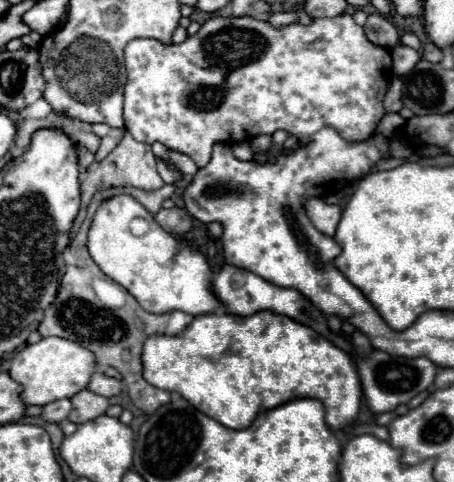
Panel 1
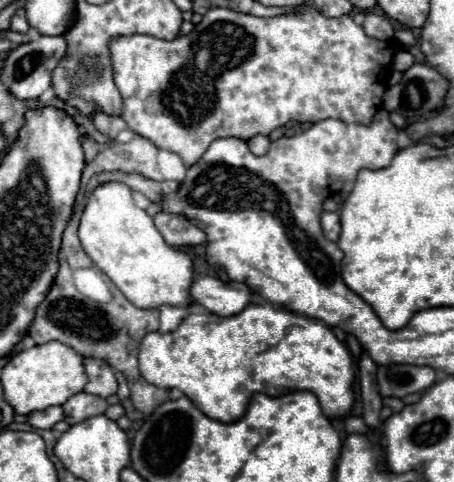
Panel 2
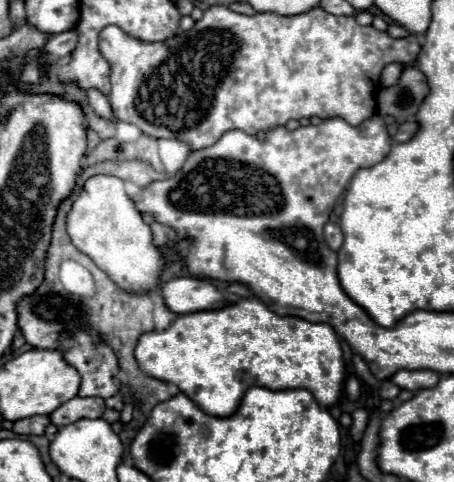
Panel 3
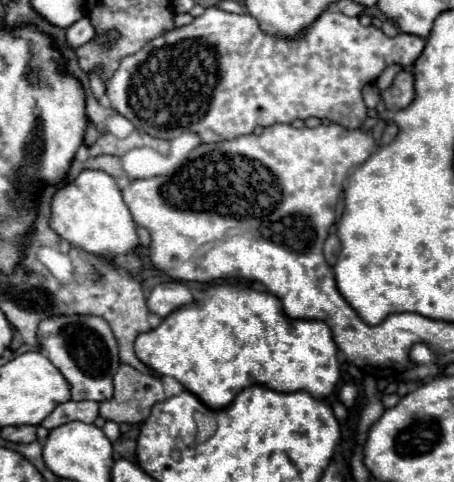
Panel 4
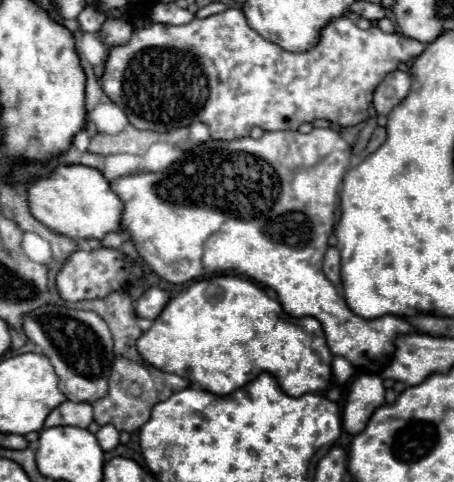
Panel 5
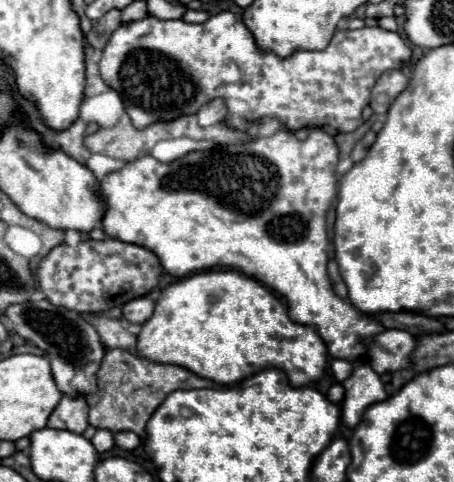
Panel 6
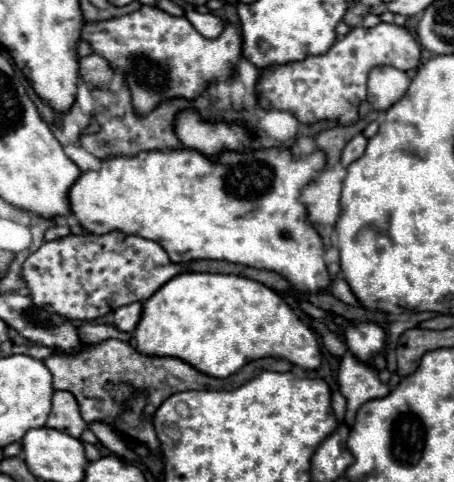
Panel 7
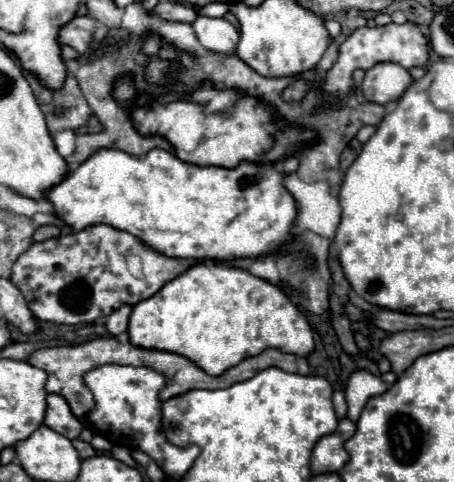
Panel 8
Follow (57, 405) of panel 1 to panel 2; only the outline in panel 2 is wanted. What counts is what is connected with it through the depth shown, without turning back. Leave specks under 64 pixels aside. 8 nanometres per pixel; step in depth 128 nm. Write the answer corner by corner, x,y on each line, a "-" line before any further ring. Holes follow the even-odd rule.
56,406
56,408
46,408
42,412
32,412
28,416
28,424
36,430
50,430
56,422
60,422
64,418
62,414
62,408

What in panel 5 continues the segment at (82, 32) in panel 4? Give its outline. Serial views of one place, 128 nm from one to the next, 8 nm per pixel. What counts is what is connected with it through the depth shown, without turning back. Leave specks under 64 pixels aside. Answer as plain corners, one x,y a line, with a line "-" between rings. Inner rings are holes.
88,4
80,14
78,14
78,22
82,26
84,32
96,32
102,28
106,20
106,14
102,12
102,8
98,4

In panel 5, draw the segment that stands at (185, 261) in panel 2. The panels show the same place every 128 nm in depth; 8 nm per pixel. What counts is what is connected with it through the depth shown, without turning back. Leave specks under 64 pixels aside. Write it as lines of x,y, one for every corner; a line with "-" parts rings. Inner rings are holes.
60,164
50,176
30,180
28,190
28,208
36,220
48,226
54,232
60,232
70,238
98,238
102,240
108,232
120,230
122,202
112,192
108,180
100,170
78,166
78,164

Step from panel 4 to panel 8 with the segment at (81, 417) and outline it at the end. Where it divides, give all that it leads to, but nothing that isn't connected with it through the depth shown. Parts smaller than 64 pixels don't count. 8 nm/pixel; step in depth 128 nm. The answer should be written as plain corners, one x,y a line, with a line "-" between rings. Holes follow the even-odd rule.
48,394
46,398
48,402
48,408
46,408
46,418
44,418
44,424
52,430
56,430
58,434
74,440
78,438
80,430
82,430
82,424
76,420
76,416
70,412
66,400
62,396
56,396
56,394

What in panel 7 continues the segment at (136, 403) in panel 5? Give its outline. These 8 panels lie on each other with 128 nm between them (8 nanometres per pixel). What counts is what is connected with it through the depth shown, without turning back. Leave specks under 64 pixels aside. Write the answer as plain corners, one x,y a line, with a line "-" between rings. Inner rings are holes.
104,340
100,344
90,344
82,348
76,354
64,354
64,352
54,352
50,358
44,360
46,368
54,376
54,390
66,390
74,394
80,406
82,418
90,422
106,422
110,424
118,414
120,414
120,404
114,402
112,392
106,390
106,384
116,384
116,382
128,382
134,388
144,388
150,392
148,404
146,404
146,414
154,416
158,406
172,394
184,392
184,390
232,390
238,388
240,384
246,384
248,380
256,378
262,370
268,370
272,362
278,362
278,358
260,358
252,360
242,366
236,374
228,378
212,378
202,372
198,372
194,366
180,358
170,358
170,356
146,356
140,354
136,348
132,348
128,342
122,340

